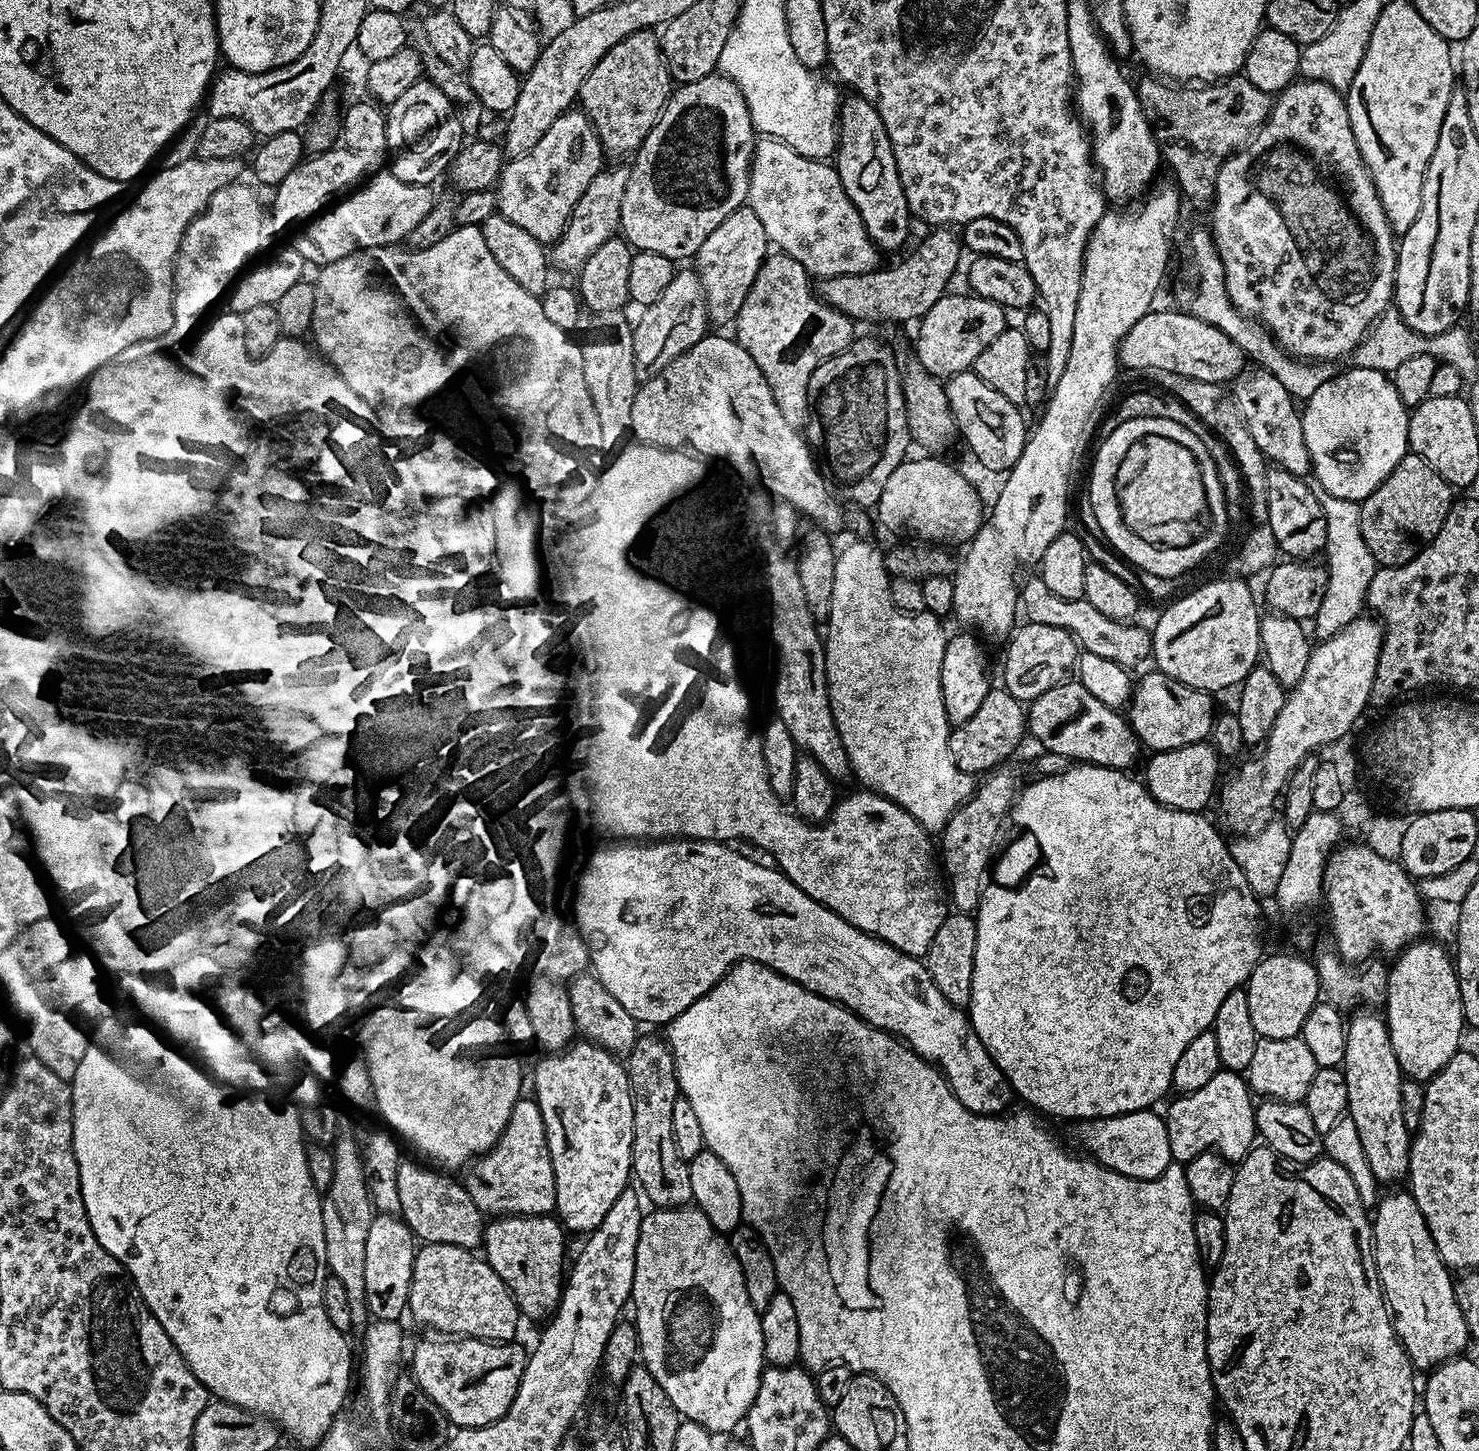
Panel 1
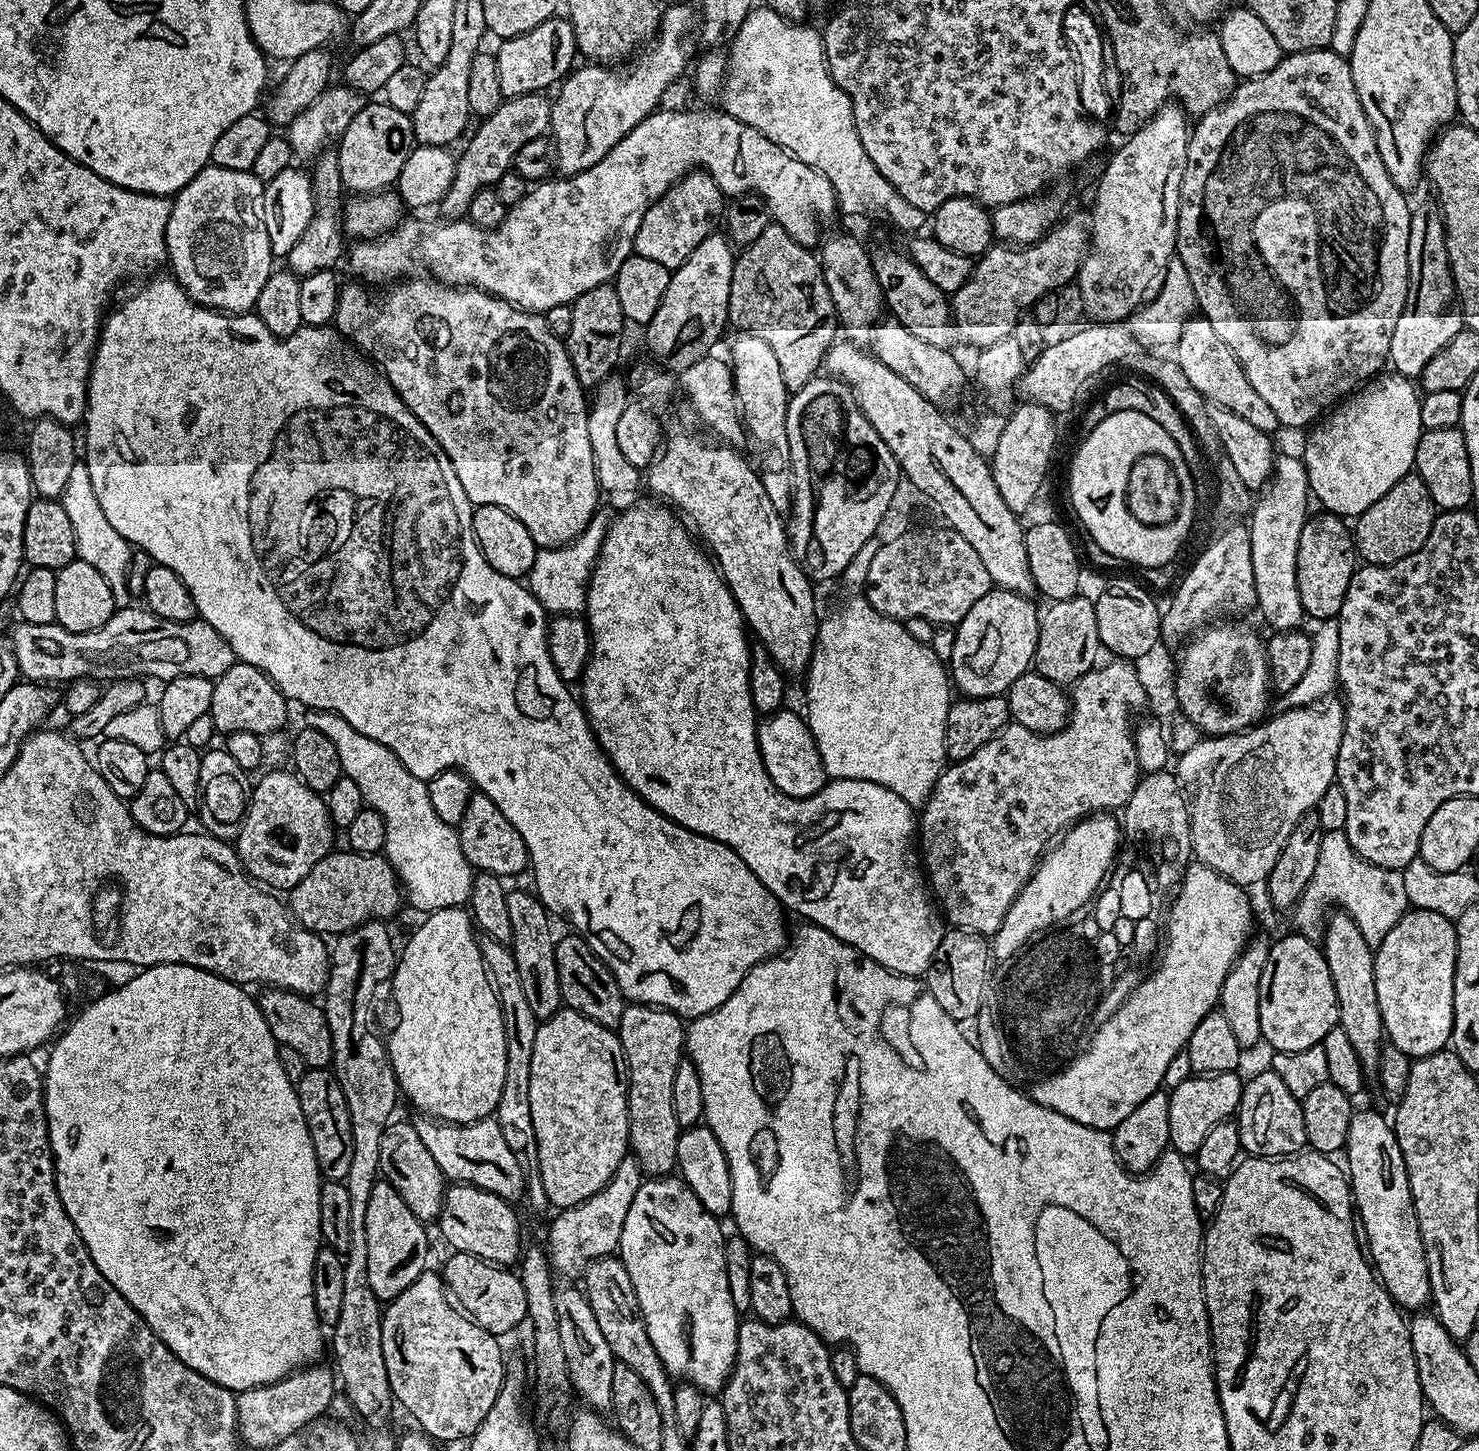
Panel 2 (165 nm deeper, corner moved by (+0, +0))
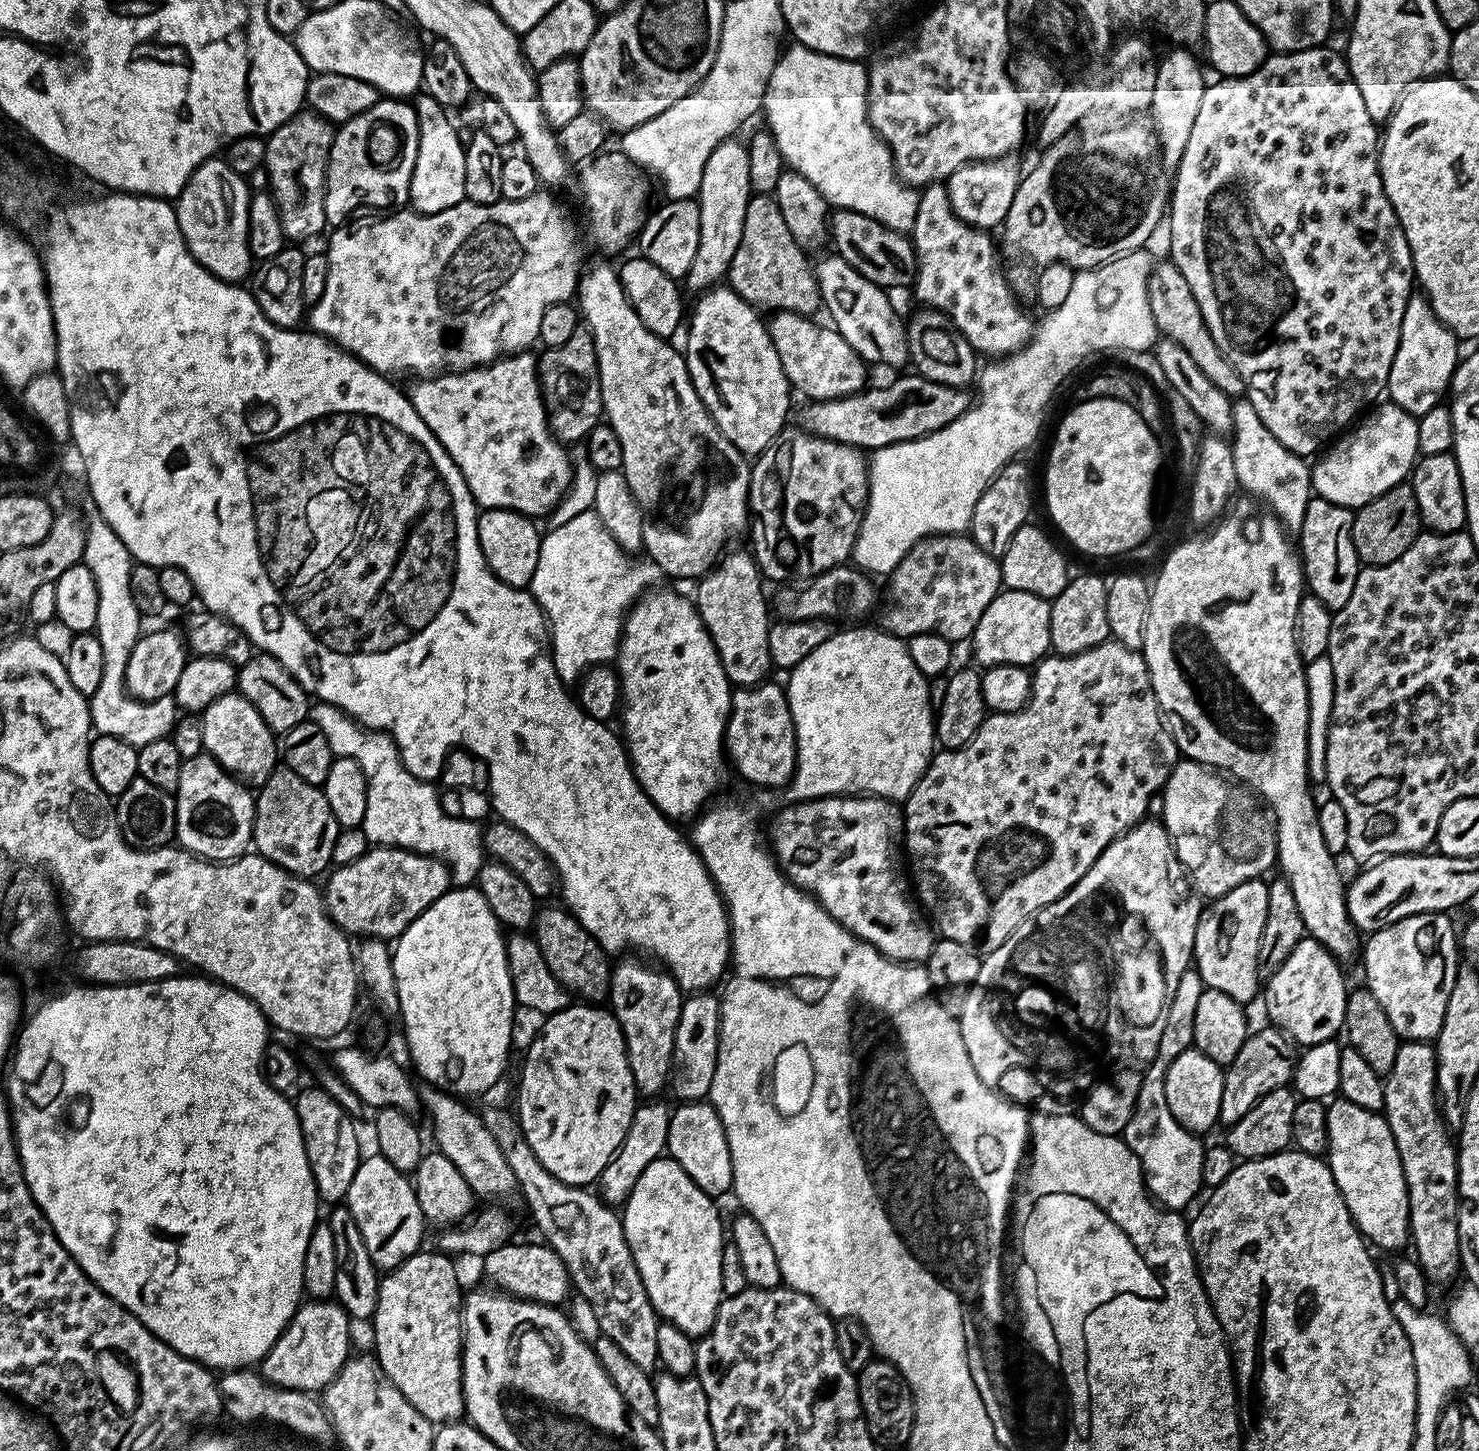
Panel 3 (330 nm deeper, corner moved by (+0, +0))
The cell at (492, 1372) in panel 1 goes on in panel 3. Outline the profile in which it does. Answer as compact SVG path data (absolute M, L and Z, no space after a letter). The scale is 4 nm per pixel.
M421 1250L415 1252L410 1258L406 1258L406 1262L402 1262L397 1268L391 1269L381 1279L380 1289L378 1290L378 1306L376 1313L372 1315L370 1325L373 1328L374 1355L380 1362L381 1370L388 1375L390 1382L394 1382L394 1386L398 1386L398 1390L402 1390L402 1394L406 1398L406 1402L410 1402L410 1406L414 1406L414 1410L418 1410L418 1414L422 1414L427 1420L431 1420L433 1425L443 1426L449 1422L456 1422L465 1415L464 1410L464 1362L462 1353L464 1350L464 1317L462 1315L462 1291L460 1292L460 1280L456 1277L457 1261L451 1255L445 1254L439 1250L427 1252Z

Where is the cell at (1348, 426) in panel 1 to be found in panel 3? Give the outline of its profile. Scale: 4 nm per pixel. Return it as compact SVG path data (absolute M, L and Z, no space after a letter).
M1391 402L1373 407L1315 461L1317 464L1311 465L1313 493L1319 499L1355 510L1386 494L1395 484L1405 483L1418 459L1416 421L1417 417Z

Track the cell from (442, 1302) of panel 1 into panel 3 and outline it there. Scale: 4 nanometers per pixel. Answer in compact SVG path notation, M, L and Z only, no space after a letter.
M505 1242L482 1258L489 1285L515 1296L518 1300L533 1300L536 1304L563 1305L570 1293L570 1279L562 1258L544 1242L538 1244L512 1244Z

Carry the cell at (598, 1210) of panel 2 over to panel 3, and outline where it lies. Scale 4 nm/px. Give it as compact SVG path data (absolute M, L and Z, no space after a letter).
M648 1098L637 1103L634 1118L630 1118L630 1130L626 1130L626 1138L622 1138L622 1146L610 1158L606 1170L602 1170L598 1181L598 1195L609 1206L623 1205L630 1198L630 1190L634 1190L634 1182L642 1178L642 1170L650 1166L650 1162L661 1159L668 1146L668 1131L672 1108L664 1098Z

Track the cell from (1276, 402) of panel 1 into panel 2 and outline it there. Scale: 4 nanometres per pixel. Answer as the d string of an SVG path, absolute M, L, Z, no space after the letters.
M1193 315L1192 319L1182 326L1182 334L1174 346L1174 359L1191 385L1204 396L1209 405L1230 410L1238 414L1238 418L1246 418L1246 422L1258 426L1258 430L1263 432L1272 434L1275 433L1274 430L1277 431L1274 410L1270 410L1270 406L1259 396L1258 390L1254 390L1234 350L1230 350L1230 346L1222 342L1222 337L1215 332L1214 326L1210 326L1210 322L1204 315Z

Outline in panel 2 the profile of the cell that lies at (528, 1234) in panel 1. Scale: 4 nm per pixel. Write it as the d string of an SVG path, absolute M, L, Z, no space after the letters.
M453 1183L444 1193L438 1217L440 1236L449 1244L449 1249L476 1256L490 1264L515 1265L521 1257L522 1243L520 1220L512 1208L515 1207L498 1194L490 1194L469 1184Z

